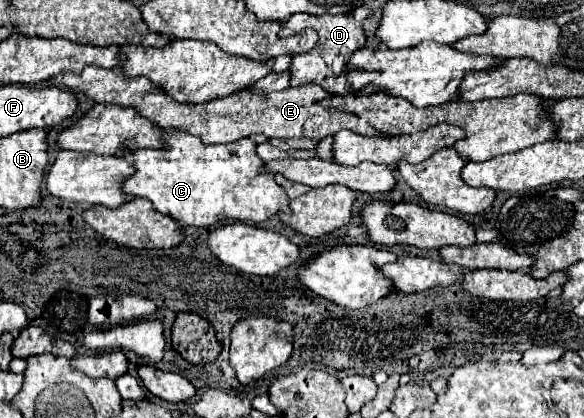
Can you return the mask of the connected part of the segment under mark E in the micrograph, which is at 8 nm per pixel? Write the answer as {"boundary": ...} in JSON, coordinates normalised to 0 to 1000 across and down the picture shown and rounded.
{"boundary":[[[151,156],[137,179],[99,179],[86,189],[96,208],[113,213],[134,213],[164,246],[175,251],[209,251],[209,256],[229,256],[236,270],[243,270],[250,285],[271,294],[281,309],[308,309],[325,323],[336,323],[346,333],[349,347],[363,342],[394,342],[408,337],[414,328],[428,328],[435,318],[452,318],[455,328],[476,328],[476,333],[555,333],[562,323],[572,323],[582,309],[599,309],[616,323],[630,328],[658,328],[658,318],[644,313],[630,294],[620,294],[610,275],[599,266],[582,266],[572,256],[541,261],[541,246],[568,242],[572,227],[562,218],[551,218],[551,208],[541,203],[521,203],[521,208],[493,208],[486,218],[473,222],[445,222],[445,218],[414,218],[401,222],[394,232],[370,237],[363,246],[301,246],[298,237],[288,237],[274,208],[260,208],[257,189],[247,184],[226,184],[219,189],[212,170],[202,165],[175,165]]]}

